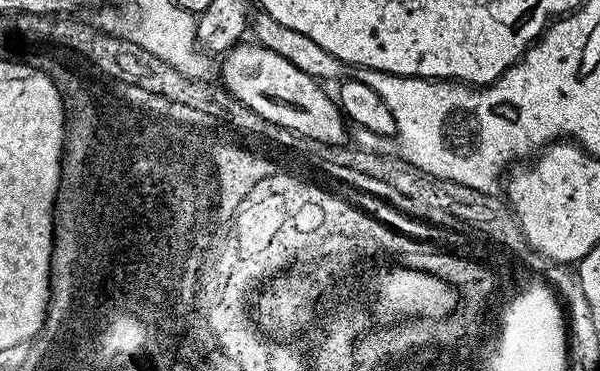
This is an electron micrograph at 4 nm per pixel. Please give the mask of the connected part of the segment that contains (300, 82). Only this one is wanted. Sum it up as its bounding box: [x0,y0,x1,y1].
[220,41,347,145]

